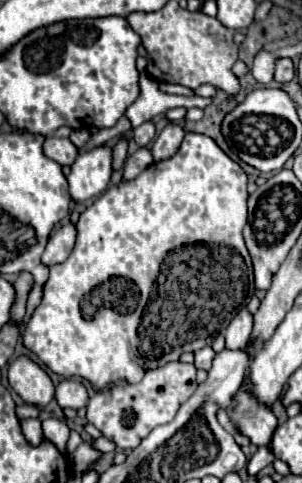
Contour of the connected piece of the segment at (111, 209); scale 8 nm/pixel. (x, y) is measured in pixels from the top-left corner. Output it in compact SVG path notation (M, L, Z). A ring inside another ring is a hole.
M187 133L171 159L153 163L133 181L109 187L81 213L75 249L67 261L51 267L41 305L25 325L23 343L53 373L83 377L95 391L119 381L137 383L145 371L177 361L185 351L211 345L221 323L227 325L235 315L237 301L239 309L243 309L253 295L253 269L241 233L245 223L247 175L211 137ZM189 241L219 241L227 247L215 243L189 245ZM155 283L157 293L163 293L163 315L149 311L153 309L149 301Z

